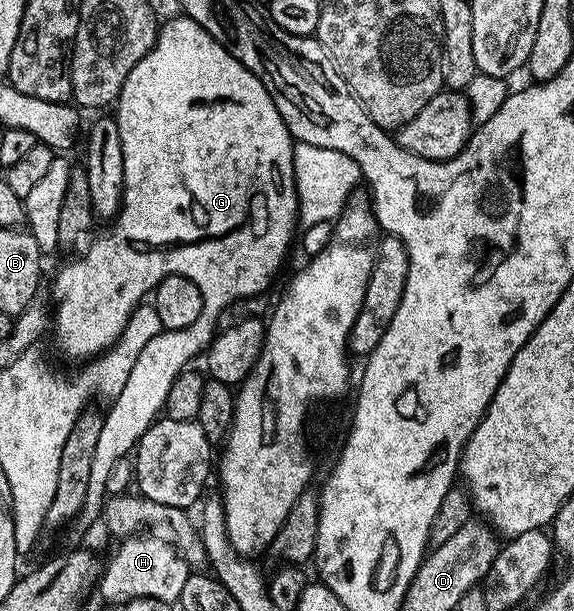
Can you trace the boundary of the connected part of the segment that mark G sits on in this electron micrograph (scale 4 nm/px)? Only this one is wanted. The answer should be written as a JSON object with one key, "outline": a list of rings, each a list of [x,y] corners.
{"outline":[[[182,16],[180,18],[167,18],[160,23],[157,39],[153,45],[153,50],[131,68],[131,73],[127,80],[123,80],[123,88],[119,92],[115,103],[115,117],[119,124],[119,140],[123,140],[123,180],[125,181],[125,194],[121,198],[121,210],[116,218],[112,219],[110,228],[106,234],[98,233],[85,247],[83,253],[74,262],[69,262],[57,275],[52,275],[52,305],[55,309],[51,314],[51,330],[57,333],[57,346],[69,358],[89,358],[101,356],[108,351],[109,347],[117,344],[118,338],[129,323],[129,318],[133,315],[133,309],[142,305],[157,289],[167,276],[187,276],[199,288],[203,296],[203,312],[195,324],[191,324],[187,330],[175,330],[163,332],[159,337],[153,338],[147,348],[135,360],[135,365],[131,368],[131,373],[127,376],[127,382],[123,386],[119,396],[112,399],[111,408],[104,413],[99,430],[98,443],[95,444],[94,457],[91,459],[91,475],[87,480],[86,499],[83,500],[83,508],[74,518],[71,528],[79,533],[85,533],[97,520],[102,517],[104,505],[107,501],[106,484],[108,473],[111,472],[112,465],[118,459],[128,457],[135,449],[139,439],[147,428],[153,425],[165,407],[167,393],[171,390],[171,384],[179,376],[179,372],[186,369],[192,360],[206,353],[210,342],[215,337],[218,329],[217,317],[224,315],[229,307],[243,298],[255,298],[264,295],[264,290],[273,282],[273,277],[281,270],[281,261],[285,258],[285,253],[289,250],[289,245],[293,242],[293,229],[298,229],[297,220],[297,193],[295,192],[295,180],[293,179],[293,147],[295,139],[290,134],[279,108],[271,100],[267,88],[259,79],[241,63],[236,56],[231,53],[211,32],[207,32],[193,18]]]}

